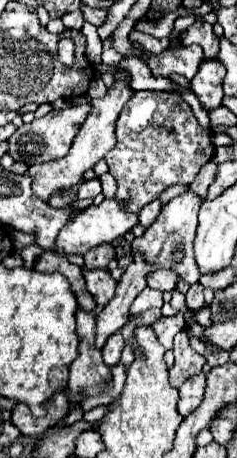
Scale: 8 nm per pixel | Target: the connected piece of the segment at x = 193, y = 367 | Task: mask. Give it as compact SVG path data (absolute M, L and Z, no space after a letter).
M180 331L176 337L174 337L174 365L170 369L170 383L172 387L180 387L186 379L198 375L204 367L204 357L200 357L188 343L188 335L186 331Z

